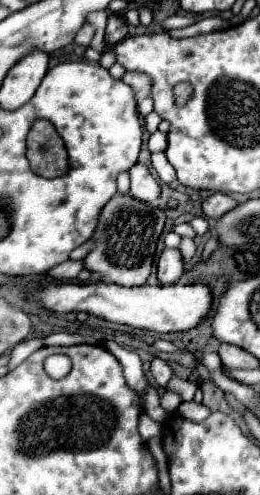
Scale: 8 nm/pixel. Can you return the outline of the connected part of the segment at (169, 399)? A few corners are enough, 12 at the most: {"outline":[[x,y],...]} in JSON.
{"outline":[[166,391],[160,404],[166,411],[174,412],[182,403],[180,396]]}

